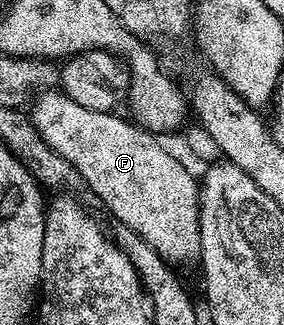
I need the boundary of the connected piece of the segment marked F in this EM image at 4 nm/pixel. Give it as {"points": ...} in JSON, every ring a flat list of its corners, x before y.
{"points":[[59,88,39,91,30,106,32,123,34,128,38,128,42,140,46,140,46,144,50,144,50,148,54,152,58,152,58,156,62,156,62,160,66,160,80,173,81,183,85,187,88,185,96,193,97,200,117,218,115,221,119,225,128,226,134,232,138,232,142,236,142,240,146,240,146,244,150,244,150,248,154,248,154,252,158,252,158,256,162,256,165,262,169,264,195,263,200,256,200,186,197,175,195,178,174,155,168,154,167,148,160,143,161,139,157,135,141,128,135,121,129,120,127,117,125,117,126,119,119,118,118,115,119,113,116,112,94,112,90,108,82,108,82,104,74,104,74,100,70,100,70,96,66,96]]}

